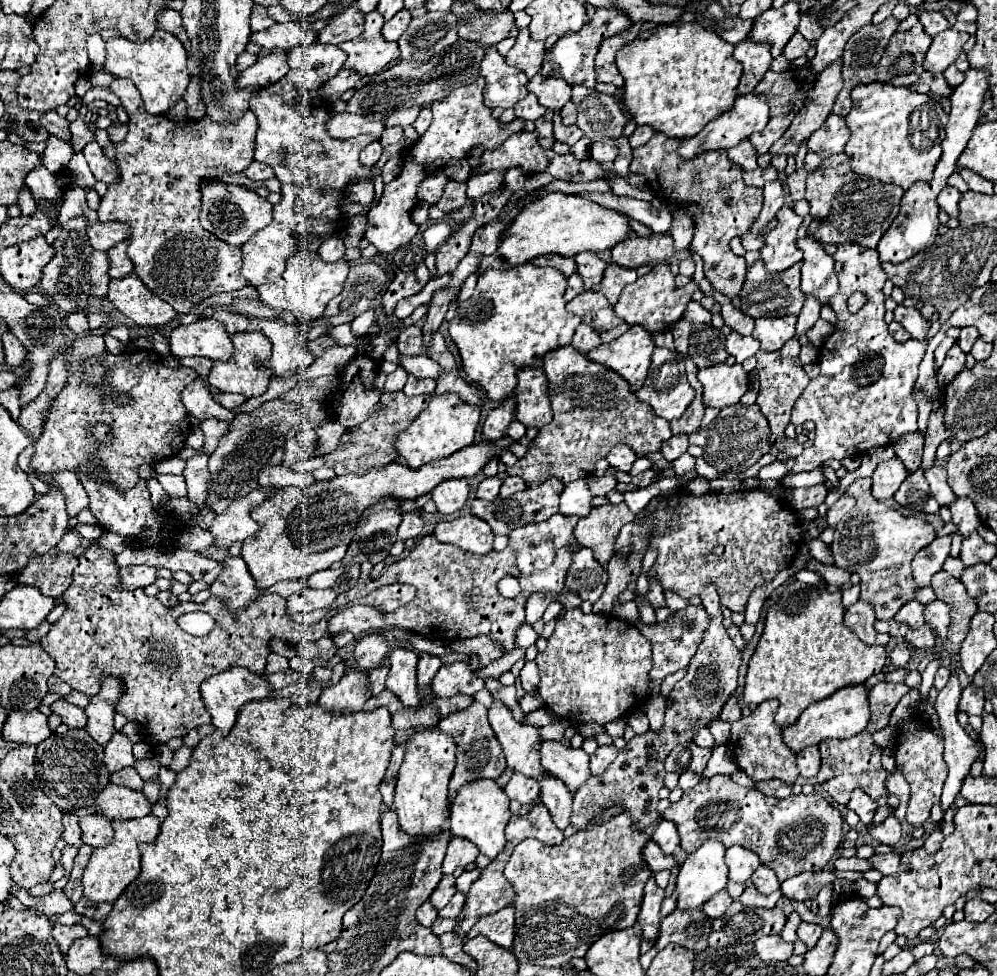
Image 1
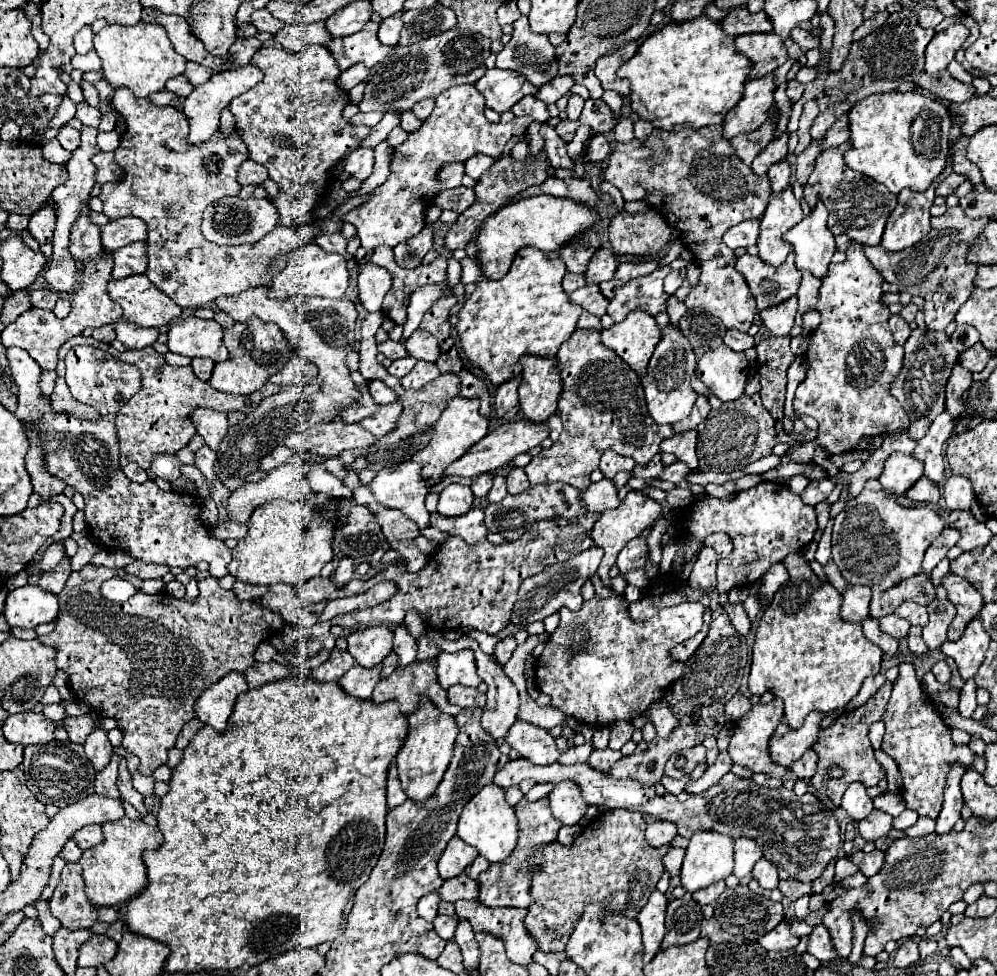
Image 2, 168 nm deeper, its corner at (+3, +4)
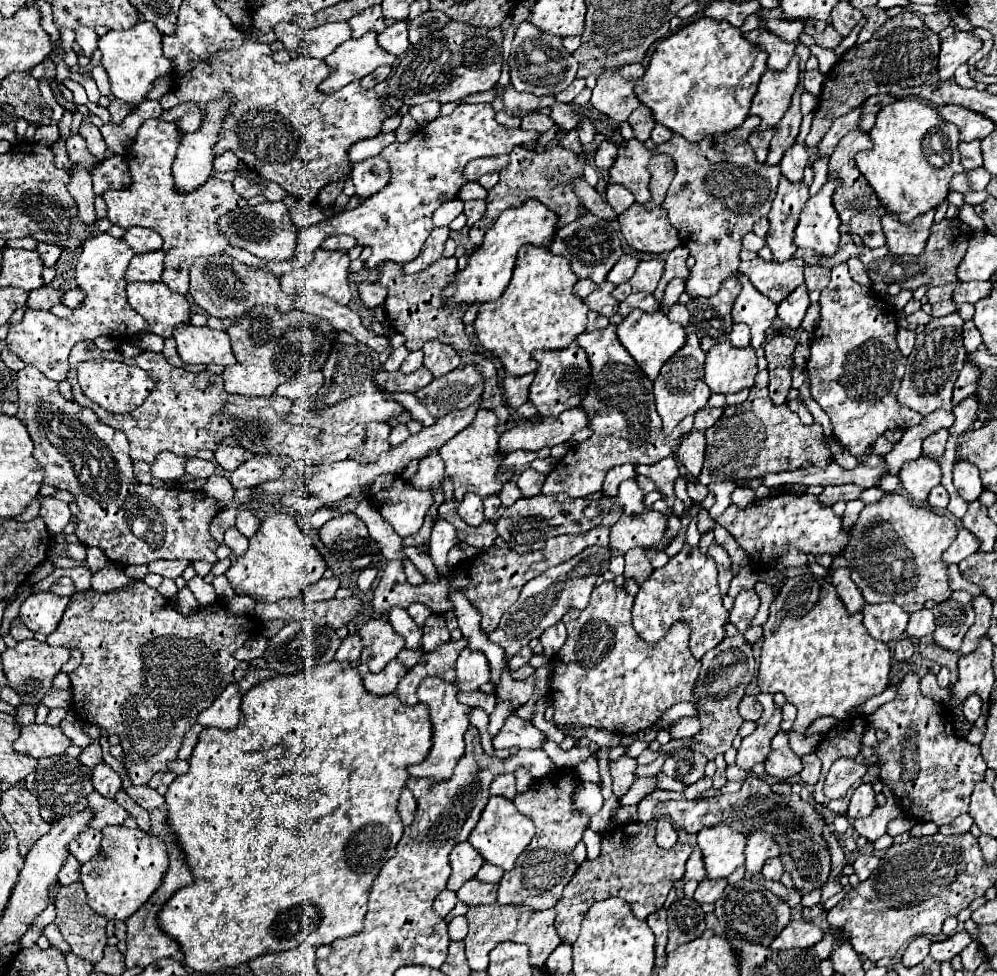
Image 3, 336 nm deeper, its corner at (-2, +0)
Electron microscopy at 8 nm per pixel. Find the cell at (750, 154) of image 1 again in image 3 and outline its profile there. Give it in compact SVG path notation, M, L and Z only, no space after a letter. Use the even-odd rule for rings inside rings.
M765 129L765 131L753 133L753 135L749 137L749 145L753 147L753 151L755 151L755 155L757 155L757 161L761 161L761 163L765 163L765 159L767 159L771 137L773 137L773 129Z

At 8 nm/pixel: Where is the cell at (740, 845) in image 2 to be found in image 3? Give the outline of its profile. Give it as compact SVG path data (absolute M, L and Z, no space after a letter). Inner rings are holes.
M753 833L749 835L749 841L747 841L747 849L745 849L745 869L749 873L759 873L763 863L769 859L769 857L779 857L781 849L775 841L775 837L771 837L771 833Z

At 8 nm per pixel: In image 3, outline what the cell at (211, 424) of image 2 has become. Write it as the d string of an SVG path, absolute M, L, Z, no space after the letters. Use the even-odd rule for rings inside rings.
M219 443L217 451L215 451L215 459L229 473L247 461L243 447L225 447L223 443Z

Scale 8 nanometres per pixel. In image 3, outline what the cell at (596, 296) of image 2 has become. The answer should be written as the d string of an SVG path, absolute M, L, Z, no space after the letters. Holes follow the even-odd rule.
M599 285L591 295L587 295L587 297L583 299L585 305L587 305L591 311L603 315L603 317L615 315L617 309L619 309L619 303L613 299L611 287L615 287L615 285Z

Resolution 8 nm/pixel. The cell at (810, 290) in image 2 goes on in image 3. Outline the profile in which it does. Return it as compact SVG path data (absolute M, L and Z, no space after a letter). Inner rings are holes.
M821 265L805 267L805 285L807 285L807 289L809 291L825 289L827 281L829 281L829 275L831 275L831 269L827 269L827 267L821 267Z

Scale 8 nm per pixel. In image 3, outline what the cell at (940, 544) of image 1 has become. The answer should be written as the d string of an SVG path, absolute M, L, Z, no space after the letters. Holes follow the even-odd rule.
M961 529L955 543L943 553L943 561L947 565L951 563L959 563L965 557L969 557L971 553L975 553L979 549L979 539L975 535L971 535L967 529Z

